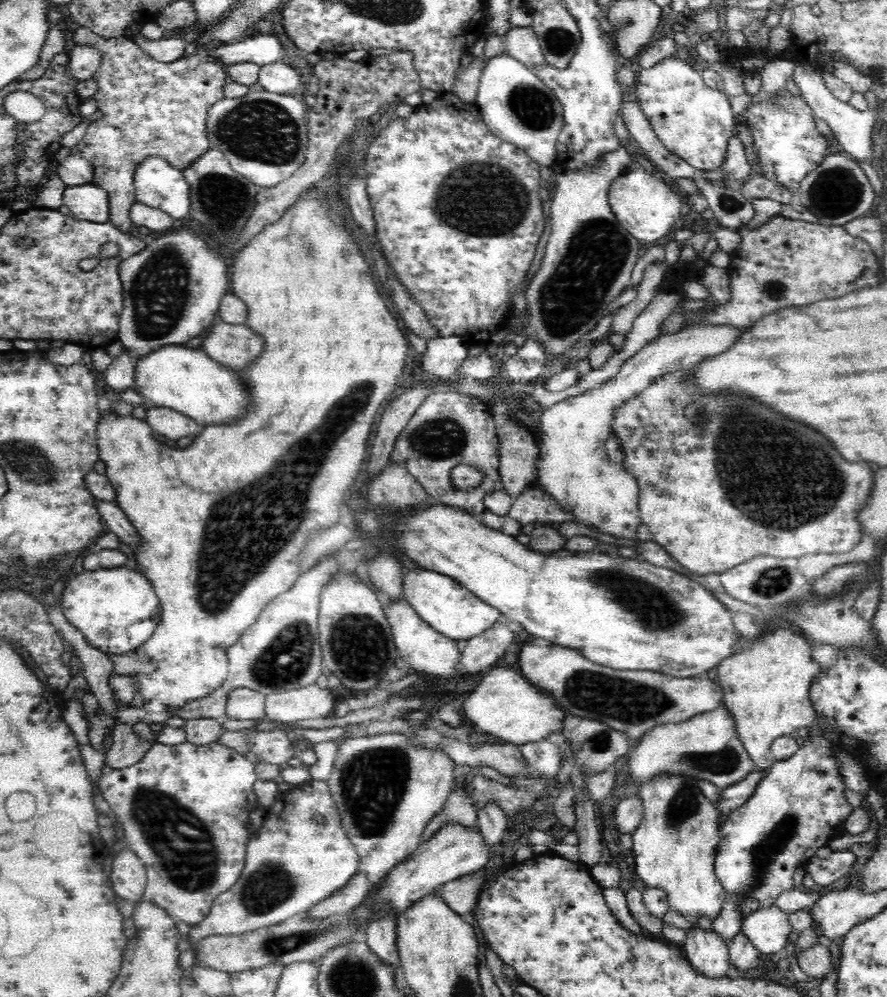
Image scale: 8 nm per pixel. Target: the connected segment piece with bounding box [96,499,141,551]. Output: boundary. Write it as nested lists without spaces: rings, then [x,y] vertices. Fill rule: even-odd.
[[[96,500],[97,511],[100,513],[106,528],[119,537],[121,542],[131,546],[135,551],[141,543],[136,528],[132,526],[126,513],[116,504],[108,501]]]

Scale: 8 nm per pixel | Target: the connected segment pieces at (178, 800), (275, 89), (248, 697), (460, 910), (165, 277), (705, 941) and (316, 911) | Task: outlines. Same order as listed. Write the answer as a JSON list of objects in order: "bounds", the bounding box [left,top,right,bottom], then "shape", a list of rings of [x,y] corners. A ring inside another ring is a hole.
[{"bounds":[96,742,259,926],"shape":[[[154,742],[153,747],[146,752],[137,767],[133,769],[116,769],[110,767],[106,762],[103,764],[102,775],[96,782],[96,791],[107,800],[107,803],[114,811],[115,817],[125,833],[126,848],[134,851],[146,868],[147,884],[142,900],[148,900],[150,903],[162,907],[177,922],[187,922],[191,926],[197,926],[205,916],[209,915],[217,897],[222,895],[222,892],[233,888],[232,886],[238,882],[246,865],[247,845],[251,836],[247,828],[250,812],[259,806],[254,795],[254,783],[258,780],[254,766],[255,764],[248,761],[248,758],[243,754],[217,742],[206,745],[195,745],[186,742],[176,746],[164,746],[162,743]]]},{"bounds":[257,62,300,94],"shape":[[[274,62],[262,66],[257,81],[260,88],[268,92],[286,94],[300,86],[300,74],[294,68],[290,68],[290,65]]]},{"bounds":[225,687,265,720],"shape":[[[238,687],[229,692],[225,718],[236,720],[254,720],[265,714],[264,693],[248,687]]]},{"bounds":[438,874,482,914],"shape":[[[471,874],[462,876],[458,880],[442,885],[438,888],[438,893],[442,896],[442,901],[450,906],[457,914],[468,914],[475,911],[478,905],[478,896],[482,886],[482,878],[470,878]]]},{"bounds":[117,228,230,359],"shape":[[[190,228],[166,231],[164,236],[156,237],[147,244],[144,251],[122,262],[118,274],[123,288],[123,309],[117,339],[122,342],[124,349],[131,352],[135,359],[145,359],[162,347],[188,342],[192,336],[200,334],[203,337],[213,327],[222,297],[230,292],[229,267],[230,264],[226,264],[222,256],[206,244],[204,236],[190,232]]]},{"bounds":[686,926,730,977],"shape":[[[694,926],[688,932],[686,938],[686,958],[689,960],[690,965],[698,970],[698,973],[704,977],[726,977],[726,972],[730,967],[729,962],[729,945],[717,932],[702,932],[700,927]]]},{"bounds":[307,871,371,919],"shape":[[[359,871],[335,894],[318,902],[307,911],[310,919],[324,919],[335,915],[347,914],[356,909],[370,893],[371,883],[366,873]]]}]

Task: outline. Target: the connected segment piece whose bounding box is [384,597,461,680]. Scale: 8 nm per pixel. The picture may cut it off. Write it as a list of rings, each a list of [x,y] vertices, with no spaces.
[[[404,598],[391,600],[384,614],[388,619],[391,632],[399,656],[404,662],[410,664],[418,674],[434,674],[436,678],[444,680],[456,674],[456,666],[461,660],[461,652],[456,647],[454,639],[443,636],[440,632],[432,629],[425,620],[406,602]]]

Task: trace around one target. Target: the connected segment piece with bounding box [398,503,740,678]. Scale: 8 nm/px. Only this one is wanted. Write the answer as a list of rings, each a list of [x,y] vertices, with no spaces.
[[[450,504],[426,505],[430,505],[428,510],[416,510],[410,514],[410,540],[402,540],[398,550],[422,569],[456,579],[534,637],[580,651],[592,662],[616,670],[656,670],[678,678],[712,670],[736,652],[734,644],[740,636],[730,611],[701,583],[674,569],[597,551],[568,552],[562,548],[553,552],[536,552],[518,543],[513,536],[488,528],[480,515]]]

